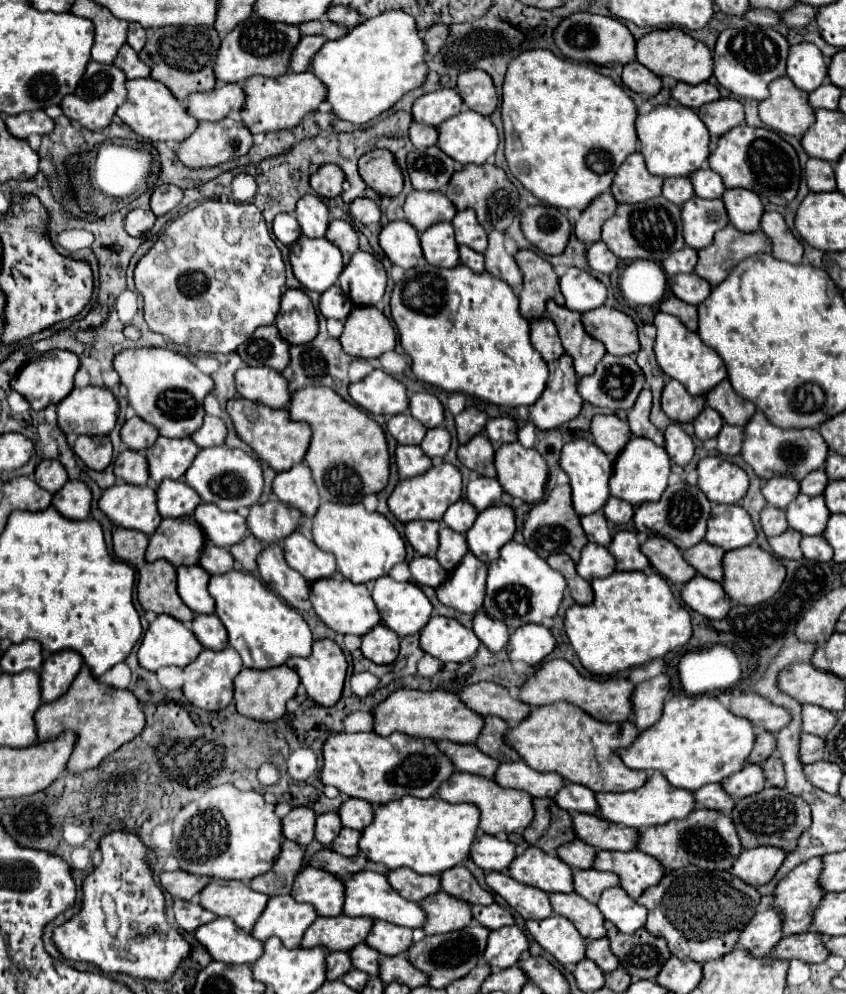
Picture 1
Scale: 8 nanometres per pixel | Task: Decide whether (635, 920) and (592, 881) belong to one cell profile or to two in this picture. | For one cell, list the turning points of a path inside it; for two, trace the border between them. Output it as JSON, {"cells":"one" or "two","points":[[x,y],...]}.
{"cells":"two","points":[[597,904],[597,901],[600,899],[601,893],[604,892],[604,890],[607,890],[608,888],[613,888],[614,886],[619,886]]}

